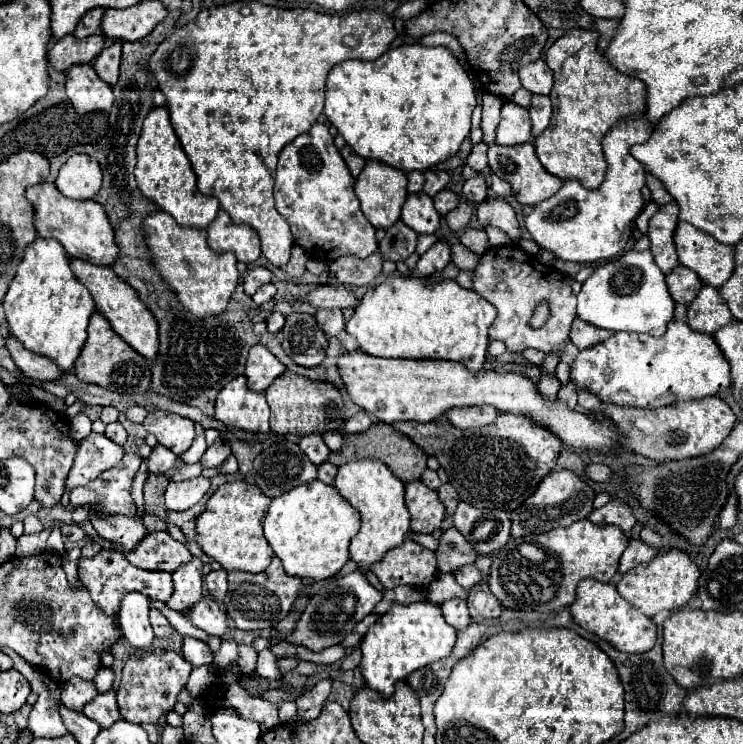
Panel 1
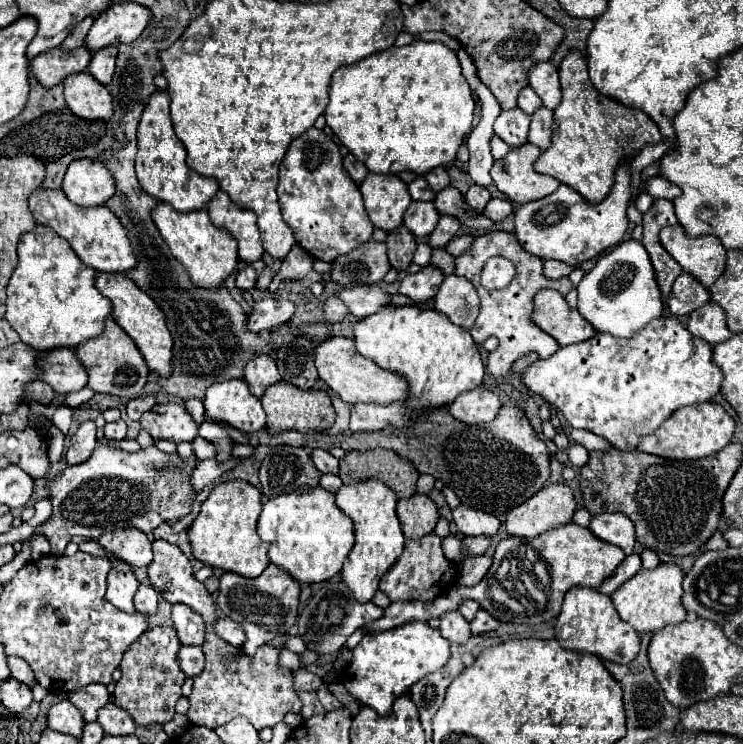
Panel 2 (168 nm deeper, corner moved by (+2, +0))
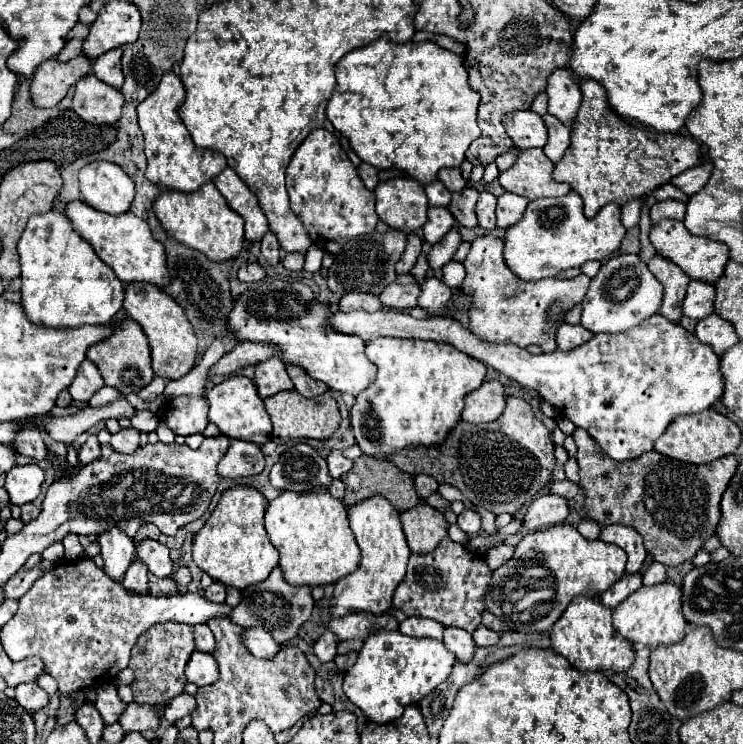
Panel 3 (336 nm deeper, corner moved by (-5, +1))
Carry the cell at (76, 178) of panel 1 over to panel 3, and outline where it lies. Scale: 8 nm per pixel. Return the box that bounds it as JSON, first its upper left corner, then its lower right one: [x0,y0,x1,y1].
[79,162,133,214]

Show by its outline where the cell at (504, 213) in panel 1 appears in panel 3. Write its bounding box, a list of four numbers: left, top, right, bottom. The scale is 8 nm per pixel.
[497,194,529,228]

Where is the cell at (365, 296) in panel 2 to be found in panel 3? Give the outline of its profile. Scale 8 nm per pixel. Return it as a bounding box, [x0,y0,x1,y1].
[379,282,419,310]

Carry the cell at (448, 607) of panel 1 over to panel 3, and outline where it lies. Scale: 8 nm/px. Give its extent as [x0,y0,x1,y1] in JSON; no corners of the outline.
[443,628,477,662]

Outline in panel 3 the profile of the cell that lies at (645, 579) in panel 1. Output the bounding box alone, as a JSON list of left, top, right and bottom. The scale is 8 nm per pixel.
[613,580,687,648]

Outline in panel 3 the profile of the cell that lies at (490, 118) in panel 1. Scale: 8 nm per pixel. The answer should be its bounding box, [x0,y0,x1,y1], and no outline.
[495,146,519,172]

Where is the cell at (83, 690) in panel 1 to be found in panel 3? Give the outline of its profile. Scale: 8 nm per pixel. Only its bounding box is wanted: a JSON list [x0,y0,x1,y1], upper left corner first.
[95,684,125,724]

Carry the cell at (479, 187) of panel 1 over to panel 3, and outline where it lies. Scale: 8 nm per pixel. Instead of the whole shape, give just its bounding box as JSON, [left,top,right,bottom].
[477,192,497,230]

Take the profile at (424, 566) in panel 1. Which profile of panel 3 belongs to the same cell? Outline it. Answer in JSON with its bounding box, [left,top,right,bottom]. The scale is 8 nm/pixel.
[393,538,491,632]

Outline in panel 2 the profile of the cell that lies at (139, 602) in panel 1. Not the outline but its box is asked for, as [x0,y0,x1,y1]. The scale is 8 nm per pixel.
[106,557,138,611]

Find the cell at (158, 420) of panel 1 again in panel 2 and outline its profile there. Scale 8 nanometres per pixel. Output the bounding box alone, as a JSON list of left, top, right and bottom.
[140,401,198,445]

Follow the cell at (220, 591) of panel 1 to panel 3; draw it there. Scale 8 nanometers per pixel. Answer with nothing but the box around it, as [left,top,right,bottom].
[205,582,225,604]

